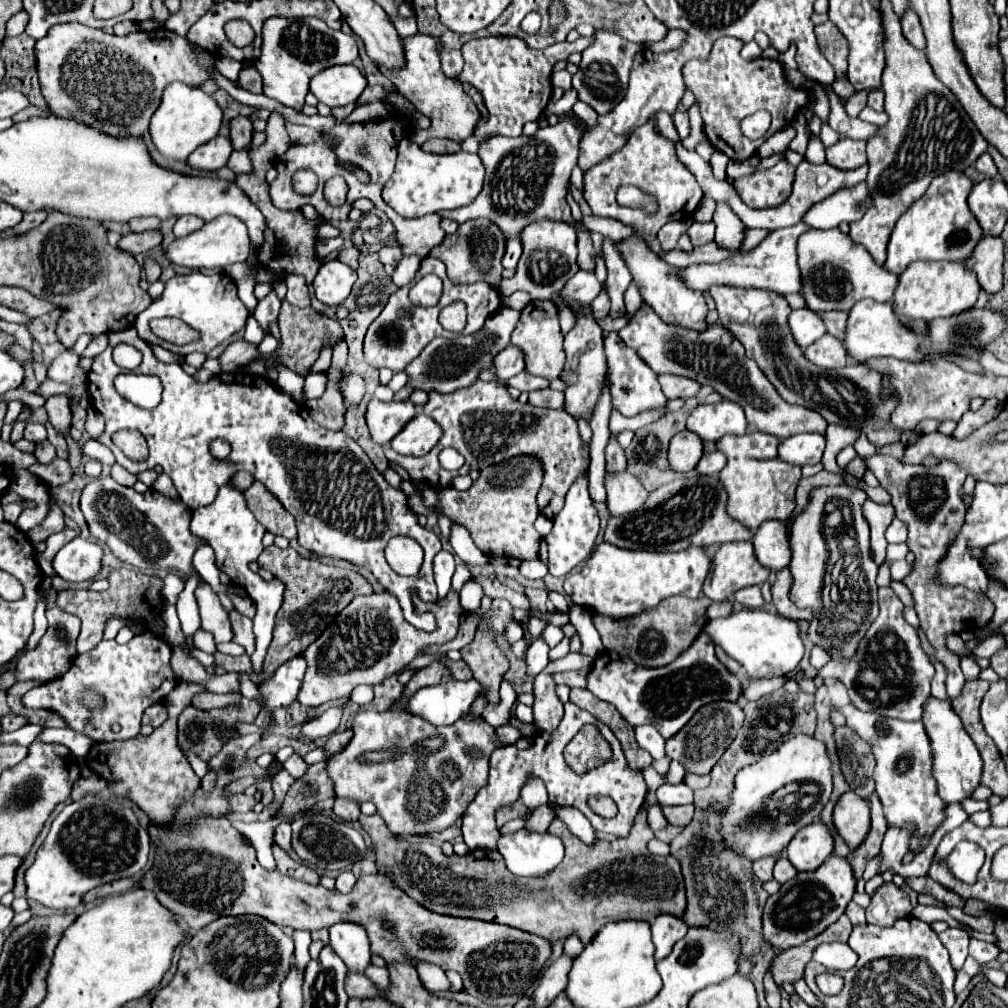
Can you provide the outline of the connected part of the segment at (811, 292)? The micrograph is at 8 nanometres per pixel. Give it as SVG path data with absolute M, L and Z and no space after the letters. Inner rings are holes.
M810 229L810 231L802 233L798 237L796 251L798 251L798 269L800 269L800 275L802 275L802 297L804 297L806 305L814 311L832 311L832 309L850 311L852 305L860 299L870 297L874 301L890 301L892 295L894 295L898 277L894 273L886 271L884 267L876 265L874 259L870 257L870 253L864 247L854 245L852 239L838 229L826 229L826 231Z

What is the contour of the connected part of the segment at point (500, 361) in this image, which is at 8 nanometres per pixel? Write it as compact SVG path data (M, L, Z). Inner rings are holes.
M508 345L506 349L502 349L496 357L494 357L494 369L496 369L496 375L500 379L510 379L514 377L516 373L524 371L526 363L524 363L524 353L522 349L518 349L516 345Z

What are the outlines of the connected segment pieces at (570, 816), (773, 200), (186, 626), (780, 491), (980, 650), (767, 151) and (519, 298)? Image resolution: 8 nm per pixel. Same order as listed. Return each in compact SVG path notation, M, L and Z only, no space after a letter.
M556 807L556 817L562 817L568 823L570 831L574 835L578 835L586 845L590 845L590 843L594 845L598 841L598 835L596 835L594 827L590 825L590 821L578 809L574 809L574 807Z
M782 159L770 169L760 169L752 175L734 179L734 189L740 199L752 209L766 209L782 205L790 195L790 183L794 179L794 165Z
M195 571L185 582L183 591L179 594L176 609L185 637L193 636L200 628L200 616L194 590L200 582L200 576Z
M726 435L718 441L718 449L722 453L726 453L726 457L728 457L726 467L720 471L720 481L722 481L722 485L726 485L726 491L728 491L728 513L750 529L758 529L760 523L764 523L768 519L788 521L796 507L794 493L796 493L796 485L802 477L800 467L784 463L778 457L758 459L758 457L754 457L756 453L752 453L750 447L746 447L746 455L744 455L742 445L744 445L742 435L740 437Z
M994 635L994 637L990 637L990 639L984 639L982 643L978 643L976 645L976 649L972 649L972 655L974 657L986 657L986 659L990 659L998 649L1002 649L1006 643L1004 643L1004 637L1002 635Z
M793 125L776 132L768 138L758 149L760 158L766 158L776 153L782 153L788 149L790 141L795 137L796 130Z
M516 291L510 297L506 297L506 305L512 309L518 309L518 311L522 311L528 303L530 303L530 295L526 291Z

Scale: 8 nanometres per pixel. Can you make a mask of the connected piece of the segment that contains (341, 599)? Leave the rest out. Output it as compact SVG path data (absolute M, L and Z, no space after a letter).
M270 545L264 549L264 553L258 557L258 565L262 569L268 569L274 577L284 581L286 593L284 593L284 603L276 615L276 627L274 627L274 637L268 647L266 659L262 673L256 673L252 669L252 661L248 655L244 655L244 665L246 665L246 675L254 681L266 681L276 673L276 669L286 663L292 657L298 657L306 651L310 643L314 643L322 631L334 621L334 617L356 597L356 595L370 595L372 585L368 583L366 577L362 577L354 569L344 569L336 565L324 565L316 559L306 559L292 547L280 549L276 545Z

